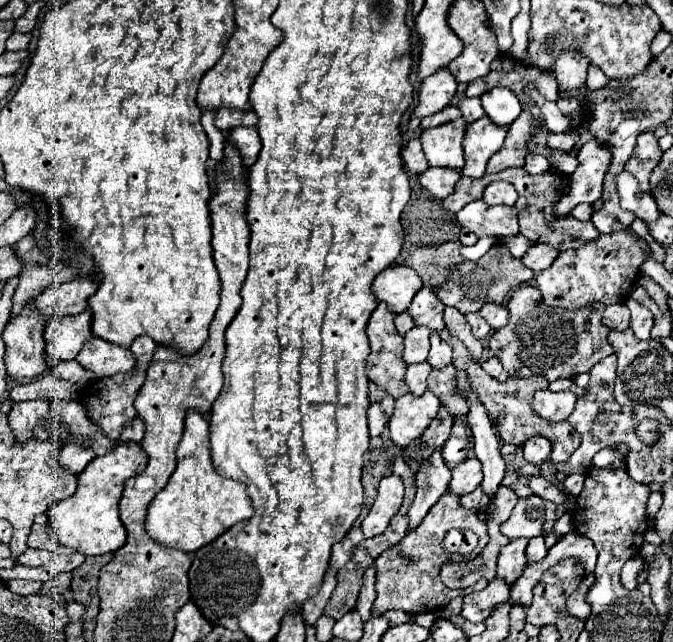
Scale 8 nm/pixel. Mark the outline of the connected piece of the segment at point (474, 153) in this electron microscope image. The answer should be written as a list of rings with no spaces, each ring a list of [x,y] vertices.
[[[486,116],[468,124],[464,136],[464,154],[466,154],[466,166],[462,170],[464,176],[482,178],[490,156],[502,148],[504,138],[506,128],[492,124]]]

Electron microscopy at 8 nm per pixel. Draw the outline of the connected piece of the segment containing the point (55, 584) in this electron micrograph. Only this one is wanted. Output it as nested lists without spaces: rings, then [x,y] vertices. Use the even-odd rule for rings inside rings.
[[[72,572],[58,574],[58,576],[50,578],[48,582],[44,582],[44,586],[42,586],[42,594],[48,594],[48,596],[64,594],[64,592],[70,588],[70,582],[72,582]]]

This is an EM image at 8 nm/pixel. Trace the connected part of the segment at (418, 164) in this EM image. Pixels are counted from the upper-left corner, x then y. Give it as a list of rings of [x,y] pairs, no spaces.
[[[410,140],[404,150],[402,150],[402,158],[404,158],[404,164],[406,168],[412,172],[412,174],[422,174],[426,168],[428,168],[428,160],[422,152],[422,146],[420,146],[420,140]]]

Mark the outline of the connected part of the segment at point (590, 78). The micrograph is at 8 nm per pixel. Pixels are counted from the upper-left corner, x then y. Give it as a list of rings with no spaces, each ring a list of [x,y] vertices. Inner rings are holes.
[[[590,64],[587,72],[587,88],[589,92],[602,88],[608,82],[606,74],[600,70],[596,65]]]

